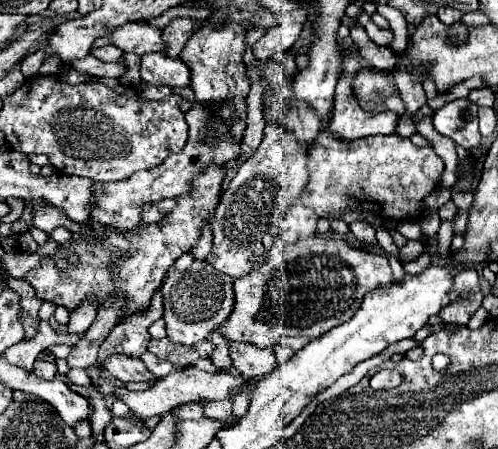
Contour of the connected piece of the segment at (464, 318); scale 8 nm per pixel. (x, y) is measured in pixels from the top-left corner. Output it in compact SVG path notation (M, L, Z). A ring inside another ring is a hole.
M468 268L459 271L454 277L452 295L448 307L440 309L440 319L444 323L466 325L472 313L482 305L482 287L475 269Z

